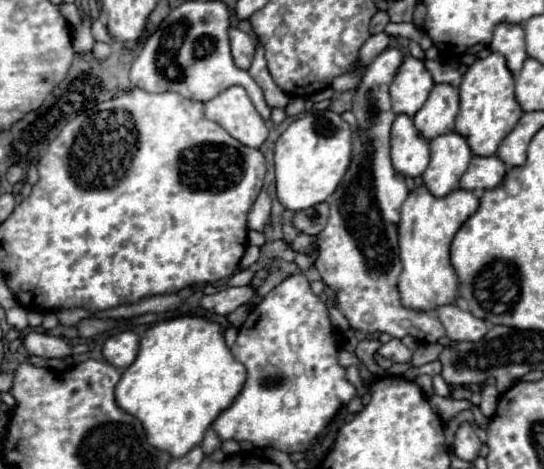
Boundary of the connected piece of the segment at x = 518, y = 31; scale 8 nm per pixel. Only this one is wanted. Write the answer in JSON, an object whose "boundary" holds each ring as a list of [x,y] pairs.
{"boundary":[[[501,23],[493,31],[493,41],[489,45],[491,51],[497,51],[505,57],[509,71],[513,77],[519,75],[523,61],[527,59],[525,51],[525,31],[521,25],[511,25],[511,23]]]}

